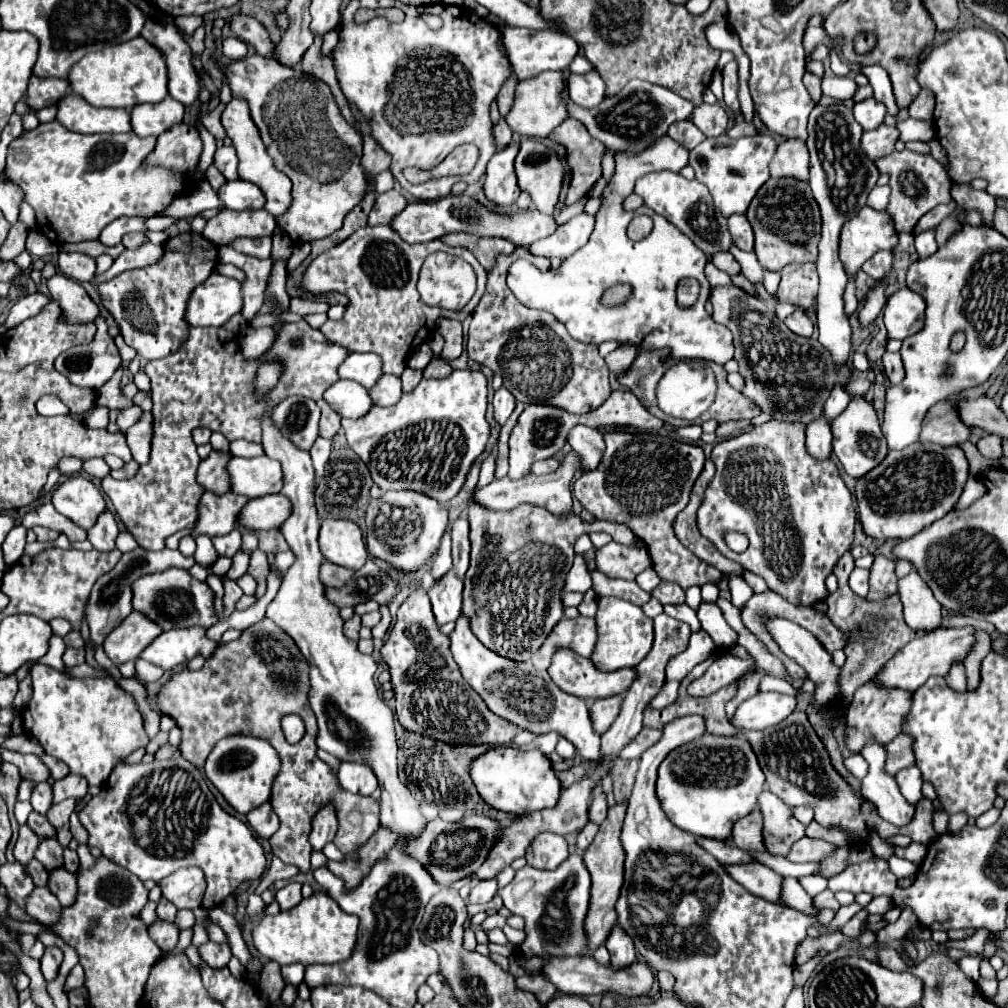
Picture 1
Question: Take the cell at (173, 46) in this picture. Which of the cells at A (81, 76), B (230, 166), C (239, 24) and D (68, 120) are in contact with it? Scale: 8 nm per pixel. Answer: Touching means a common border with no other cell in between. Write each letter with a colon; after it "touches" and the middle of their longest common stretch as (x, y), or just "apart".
A: touches (162, 56)
B: apart
C: apart
D: apart

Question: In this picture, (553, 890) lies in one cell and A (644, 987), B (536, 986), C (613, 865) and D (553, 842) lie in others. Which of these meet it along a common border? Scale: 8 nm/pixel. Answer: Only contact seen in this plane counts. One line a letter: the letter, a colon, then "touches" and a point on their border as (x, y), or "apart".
A: touches (561, 956)
B: touches (533, 974)
C: touches (589, 901)
D: touches (547, 869)

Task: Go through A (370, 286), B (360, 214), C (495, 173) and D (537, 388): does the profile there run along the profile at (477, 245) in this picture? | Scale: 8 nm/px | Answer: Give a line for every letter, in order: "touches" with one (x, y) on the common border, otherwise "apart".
A: touches (468, 250)
B: apart
C: apart
D: touches (497, 254)

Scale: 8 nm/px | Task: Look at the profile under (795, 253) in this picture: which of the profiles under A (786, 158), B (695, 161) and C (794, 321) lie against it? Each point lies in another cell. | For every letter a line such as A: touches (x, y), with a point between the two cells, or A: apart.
A: touches (788, 176)
B: touches (756, 193)
C: apart

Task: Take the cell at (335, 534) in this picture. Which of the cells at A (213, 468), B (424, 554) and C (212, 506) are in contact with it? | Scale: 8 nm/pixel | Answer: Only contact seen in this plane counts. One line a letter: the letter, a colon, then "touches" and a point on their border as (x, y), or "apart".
A: apart
B: touches (366, 549)
C: apart

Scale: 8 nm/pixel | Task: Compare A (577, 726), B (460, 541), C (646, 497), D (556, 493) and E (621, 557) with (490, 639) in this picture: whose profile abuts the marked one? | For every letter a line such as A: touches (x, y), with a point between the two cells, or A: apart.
A: touches (489, 648)
B: touches (469, 545)
C: touches (619, 523)
D: touches (519, 504)
E: touches (623, 543)

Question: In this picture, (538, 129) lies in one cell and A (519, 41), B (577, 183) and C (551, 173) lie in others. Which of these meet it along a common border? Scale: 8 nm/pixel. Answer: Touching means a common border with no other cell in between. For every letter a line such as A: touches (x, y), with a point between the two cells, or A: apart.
A: touches (539, 74)
B: touches (556, 127)
C: touches (533, 138)

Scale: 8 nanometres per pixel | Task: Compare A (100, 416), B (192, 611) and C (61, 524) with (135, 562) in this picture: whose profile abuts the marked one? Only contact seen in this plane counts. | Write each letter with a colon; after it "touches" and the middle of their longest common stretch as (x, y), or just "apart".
A: apart
B: touches (148, 573)
C: apart

